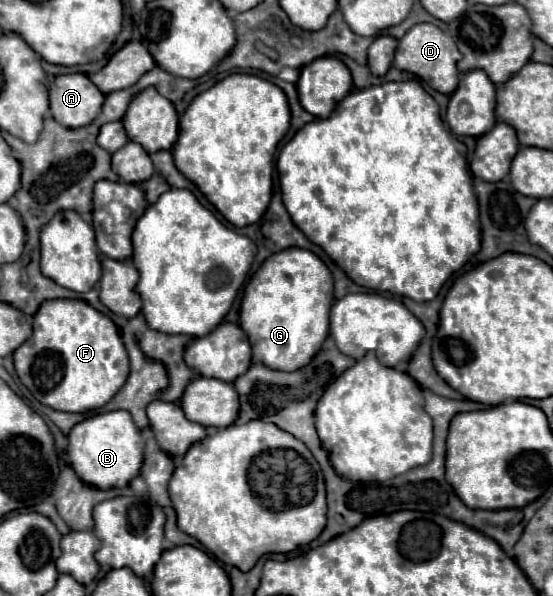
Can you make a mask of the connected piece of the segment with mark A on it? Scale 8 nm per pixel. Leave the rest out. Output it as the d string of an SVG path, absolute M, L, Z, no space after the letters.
M86 74L56 76L50 86L50 112L66 128L90 124L102 110L104 94Z

